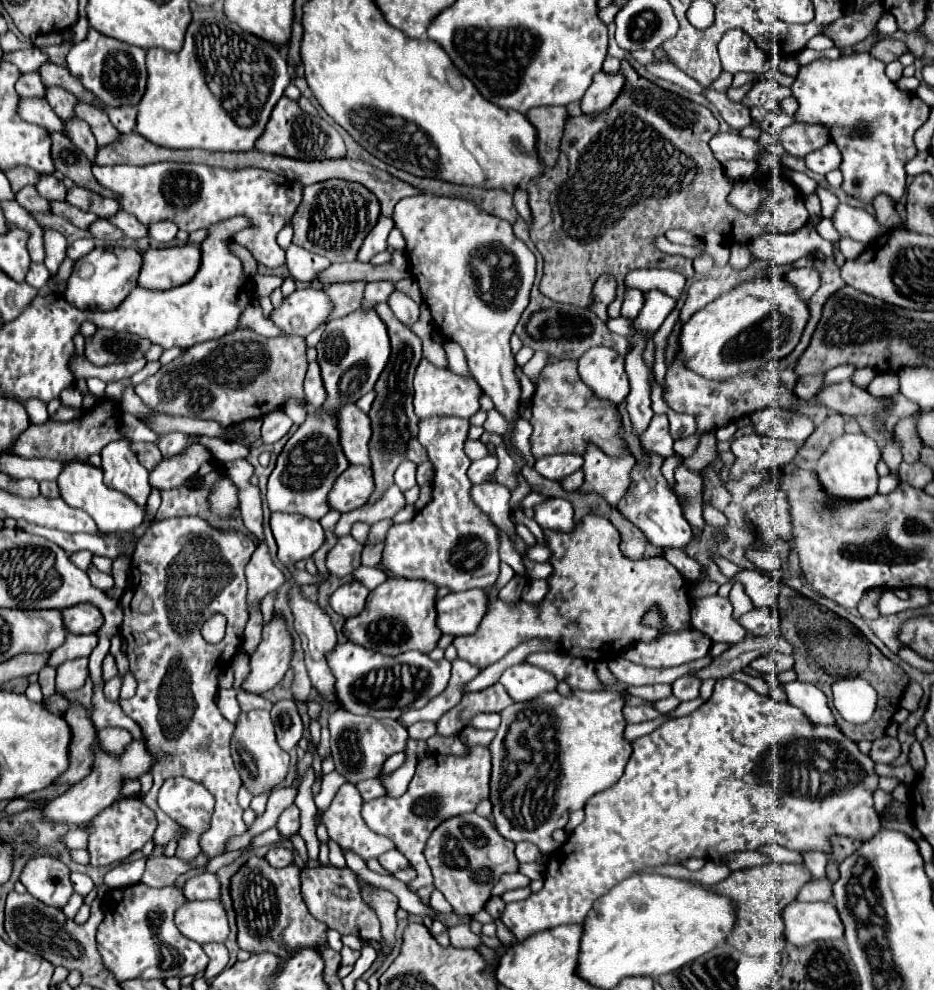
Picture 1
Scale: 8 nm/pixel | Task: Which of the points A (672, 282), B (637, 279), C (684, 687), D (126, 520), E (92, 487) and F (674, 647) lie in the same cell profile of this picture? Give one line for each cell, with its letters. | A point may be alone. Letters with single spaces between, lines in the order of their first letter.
A B
C
D E
F

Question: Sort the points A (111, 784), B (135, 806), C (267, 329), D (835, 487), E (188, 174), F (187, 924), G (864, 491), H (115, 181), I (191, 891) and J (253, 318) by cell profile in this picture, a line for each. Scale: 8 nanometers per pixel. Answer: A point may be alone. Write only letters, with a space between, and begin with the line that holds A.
A
B
C J
D G
E H
F
I

